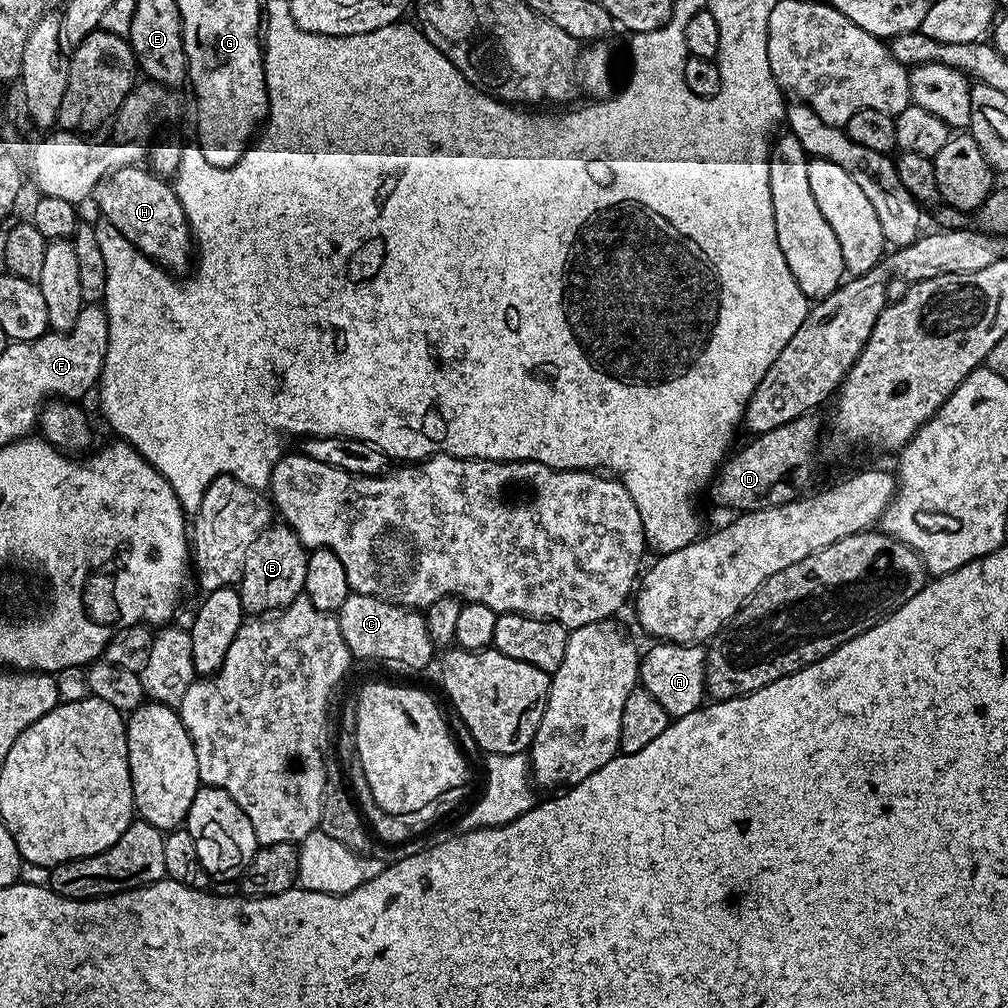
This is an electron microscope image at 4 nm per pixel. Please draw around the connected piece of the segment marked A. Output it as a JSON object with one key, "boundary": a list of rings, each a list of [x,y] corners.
{"boundary":[[[653,643],[653,648],[643,649],[640,658],[639,687],[644,688],[666,710],[670,718],[685,716],[702,707],[706,700],[706,652],[699,644]]]}

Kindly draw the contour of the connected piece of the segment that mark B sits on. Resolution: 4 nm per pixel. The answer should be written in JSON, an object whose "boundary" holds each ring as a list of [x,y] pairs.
{"boundary":[[[276,522],[250,543],[244,558],[244,573],[238,585],[240,601],[248,614],[275,614],[301,595],[306,582],[309,549],[283,522]]]}

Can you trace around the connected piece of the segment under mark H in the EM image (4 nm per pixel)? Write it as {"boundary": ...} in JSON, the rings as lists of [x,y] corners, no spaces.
{"boundary":[[[144,166],[120,168],[101,178],[92,191],[90,200],[91,203],[96,203],[99,215],[110,221],[118,234],[125,236],[155,264],[167,268],[173,274],[189,271],[194,260],[192,229],[188,226],[188,219],[175,187],[165,177],[156,175]]]}

